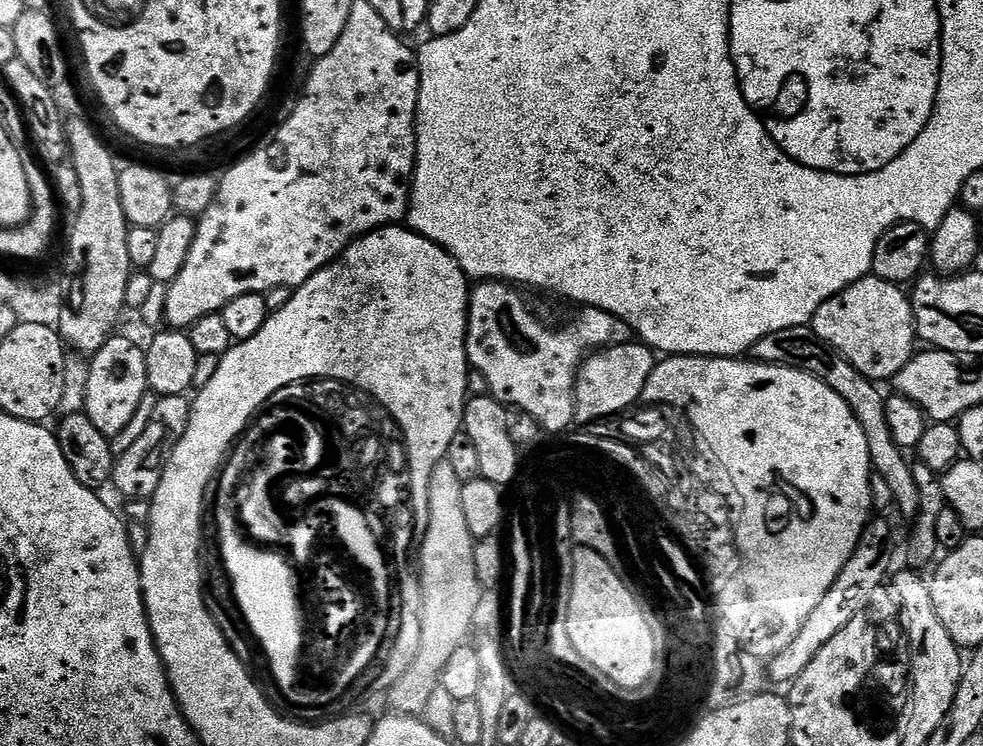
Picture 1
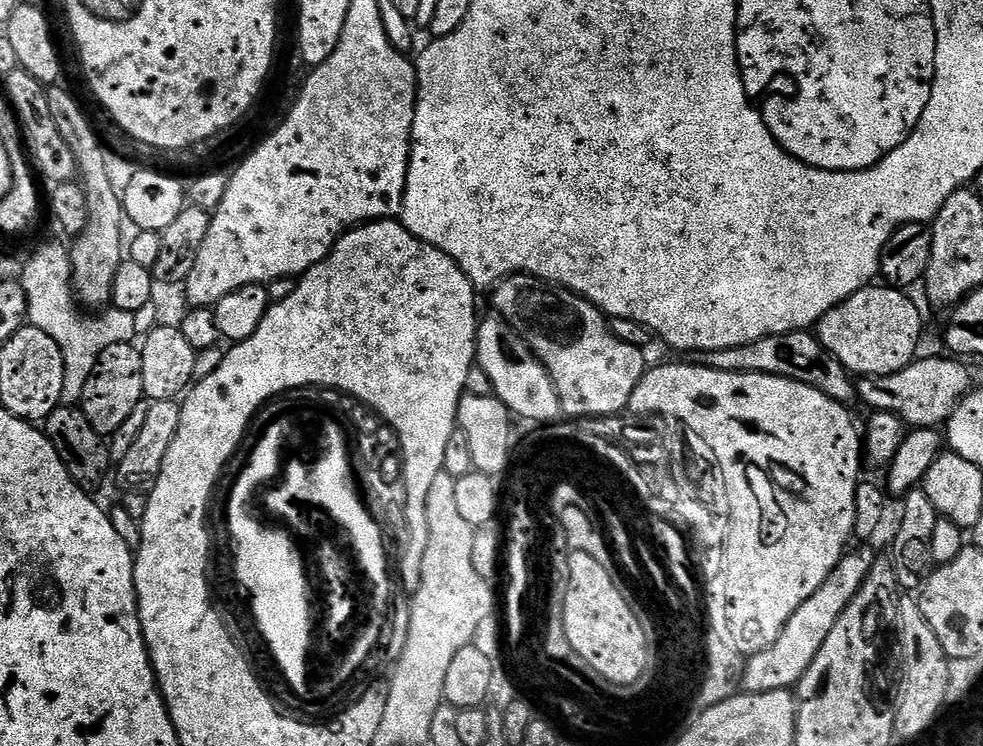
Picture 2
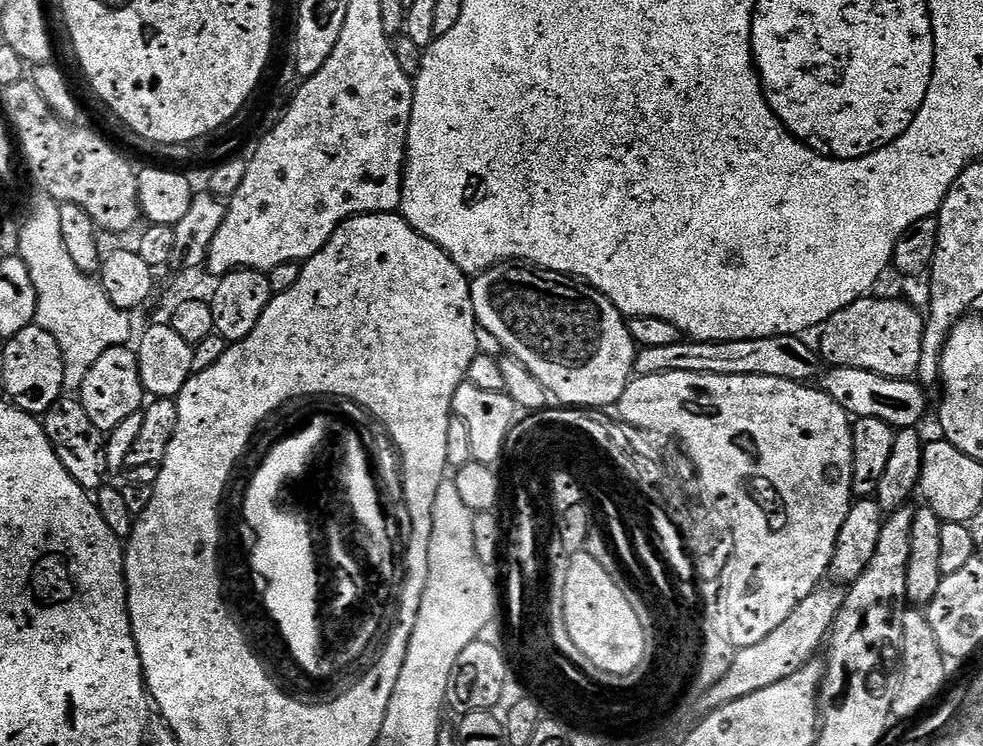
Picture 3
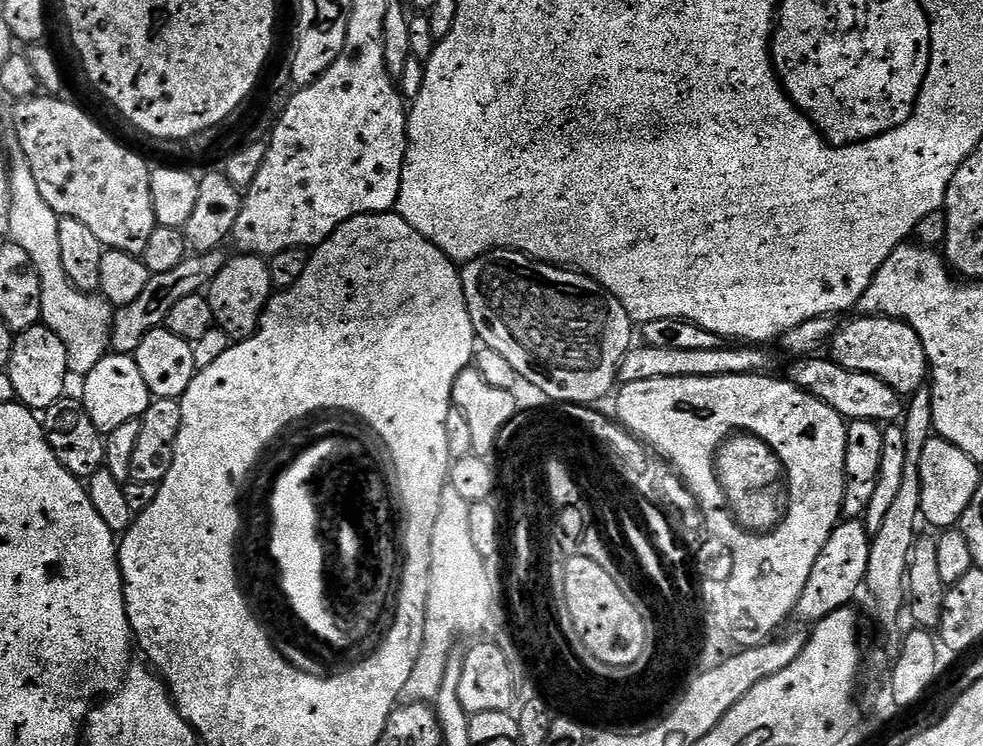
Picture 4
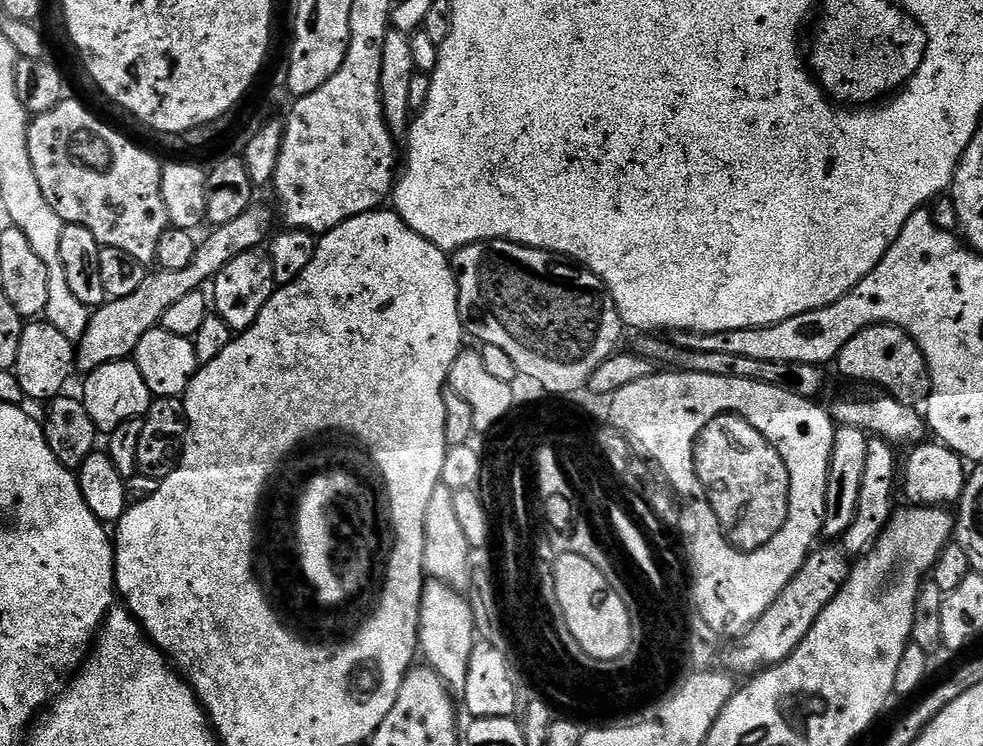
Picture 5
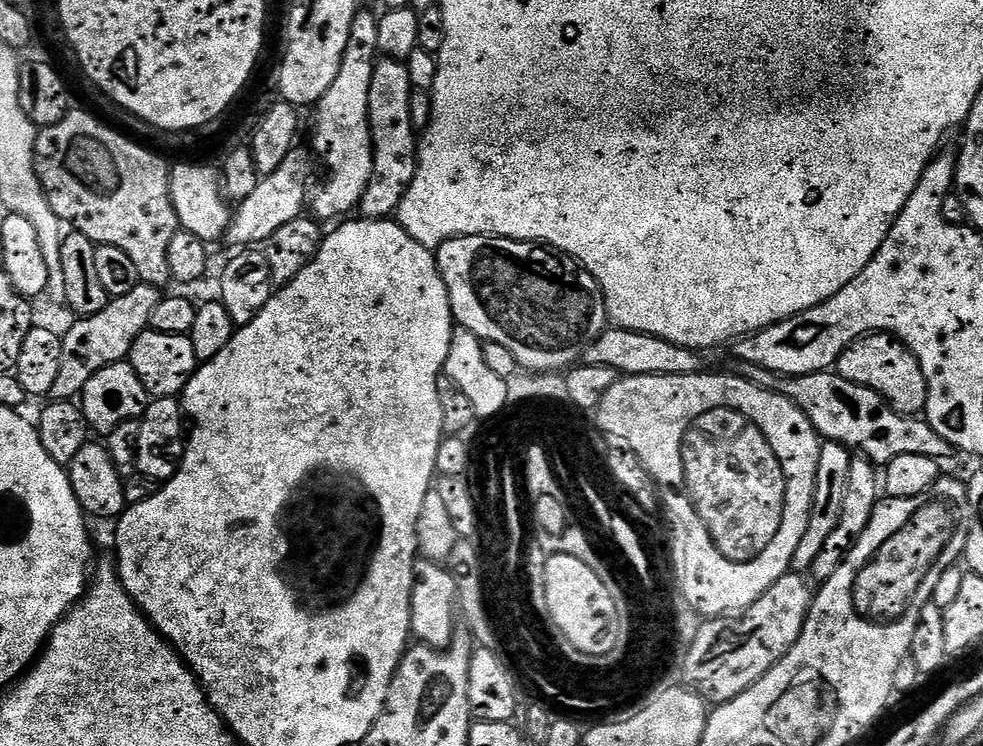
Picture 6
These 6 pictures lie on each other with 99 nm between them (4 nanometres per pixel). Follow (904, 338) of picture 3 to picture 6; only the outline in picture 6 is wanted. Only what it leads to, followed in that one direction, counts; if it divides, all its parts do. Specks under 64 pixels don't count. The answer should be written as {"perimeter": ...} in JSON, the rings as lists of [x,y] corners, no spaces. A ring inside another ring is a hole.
{"perimeter":[[[869,334],[856,341],[851,348],[840,355],[838,371],[842,378],[846,378],[855,384],[866,386],[874,390],[895,412],[901,412],[904,416],[914,416],[923,413],[928,406],[928,383],[922,374],[922,366],[918,358],[914,358],[912,351],[895,336],[887,334]]]}

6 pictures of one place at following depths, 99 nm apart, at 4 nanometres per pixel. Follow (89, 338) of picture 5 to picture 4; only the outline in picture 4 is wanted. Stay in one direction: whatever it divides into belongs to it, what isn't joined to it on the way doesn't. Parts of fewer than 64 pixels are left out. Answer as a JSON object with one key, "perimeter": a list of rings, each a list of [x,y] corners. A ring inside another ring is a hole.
{"perimeter":[[[224,250],[214,252],[202,252],[199,254],[190,254],[182,262],[182,266],[174,266],[167,274],[149,275],[146,287],[143,288],[142,294],[134,298],[134,302],[121,304],[115,309],[112,318],[112,343],[111,351],[116,354],[135,353],[136,347],[150,334],[150,330],[163,325],[166,314],[182,298],[190,298],[190,294],[195,292],[203,293],[212,279],[222,270],[222,266],[229,260],[229,253]]]}

